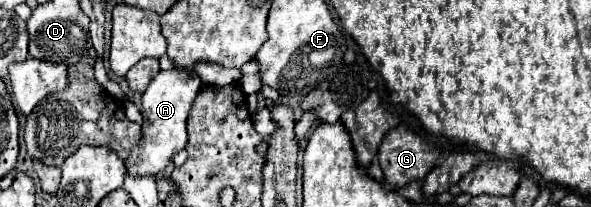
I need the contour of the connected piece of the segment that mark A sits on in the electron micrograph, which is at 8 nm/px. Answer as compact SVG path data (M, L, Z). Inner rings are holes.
M170 69L160 71L148 85L148 89L142 95L142 139L132 149L130 157L124 161L130 175L156 175L164 171L164 167L170 163L174 153L178 149L184 149L188 137L186 137L186 119L192 109L192 103L196 95L202 89L202 79L190 71L184 69Z

